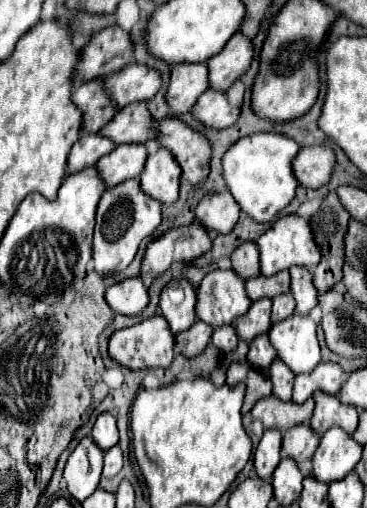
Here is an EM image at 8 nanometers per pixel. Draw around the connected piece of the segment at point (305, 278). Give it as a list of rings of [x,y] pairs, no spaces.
[[[293,266],[291,270],[291,294],[295,298],[295,312],[309,314],[317,306],[317,290],[313,286],[313,276],[307,268]]]

